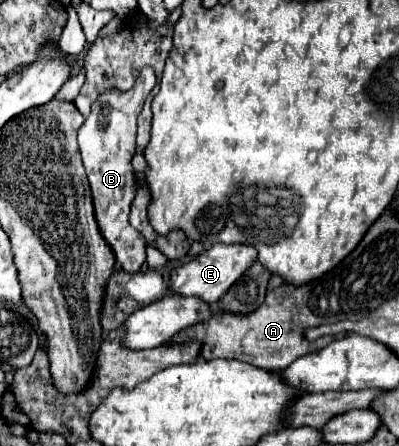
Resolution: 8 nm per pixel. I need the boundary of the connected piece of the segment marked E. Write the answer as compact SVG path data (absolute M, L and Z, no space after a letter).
M215 244L207 252L193 258L191 262L187 262L187 264L173 270L171 290L175 294L183 294L183 296L199 296L205 302L213 304L225 294L225 290L229 290L229 286L233 286L233 282L237 282L237 278L241 278L241 274L249 266L253 266L253 260L257 260L257 250L253 250L253 246Z

